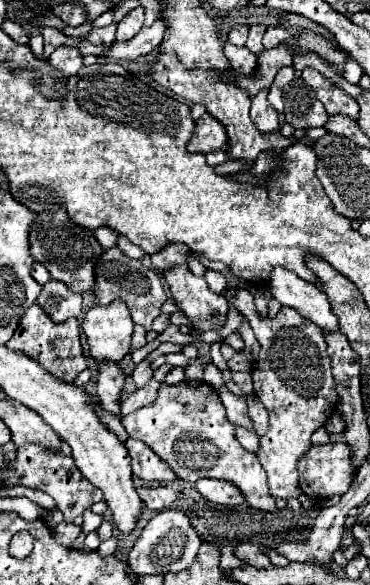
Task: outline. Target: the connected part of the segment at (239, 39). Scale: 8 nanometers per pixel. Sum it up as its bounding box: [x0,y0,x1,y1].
[228,26,248,46]

